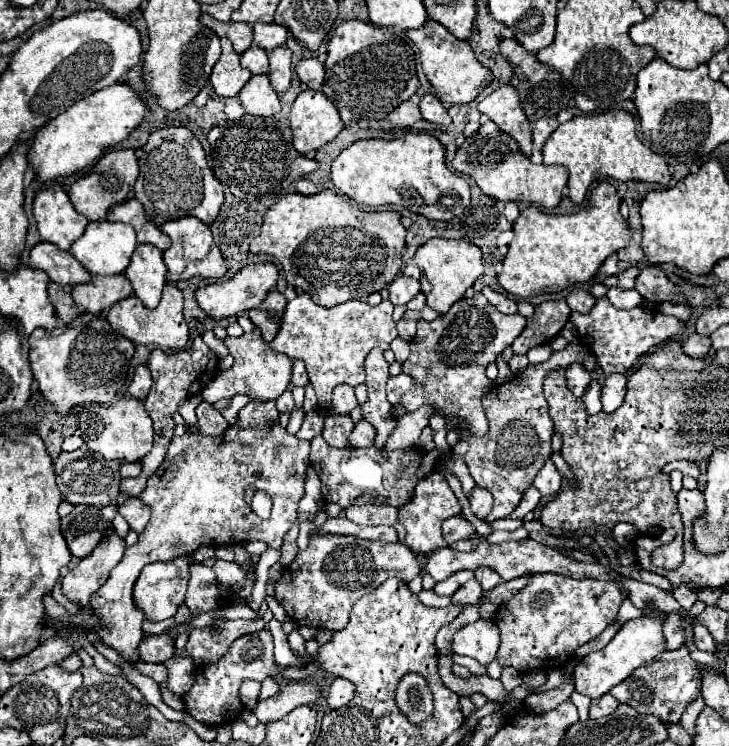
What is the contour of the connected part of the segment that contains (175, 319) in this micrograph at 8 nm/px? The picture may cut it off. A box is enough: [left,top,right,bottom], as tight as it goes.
[105,283,189,351]

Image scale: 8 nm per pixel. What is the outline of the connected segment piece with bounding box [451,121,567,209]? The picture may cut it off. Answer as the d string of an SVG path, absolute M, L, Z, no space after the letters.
M487 121L479 127L477 133L473 133L455 153L455 159L451 161L453 169L457 173L469 175L475 179L479 189L493 199L499 201L527 201L535 207L557 207L563 197L563 187L567 183L567 169L559 165L533 165L527 157L521 155L519 145L499 131L495 123Z

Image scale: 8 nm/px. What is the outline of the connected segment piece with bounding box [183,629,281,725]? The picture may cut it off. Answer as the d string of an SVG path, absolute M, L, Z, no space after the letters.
M269 629L243 635L231 643L227 653L221 655L219 661L199 669L193 687L183 697L185 711L189 715L193 715L197 721L207 723L207 725L221 725L227 721L235 721L243 711L239 698L241 683L245 679L263 681L265 677L279 675L279 671L281 671L281 667L277 667L277 663L273 659L273 637L271 637Z

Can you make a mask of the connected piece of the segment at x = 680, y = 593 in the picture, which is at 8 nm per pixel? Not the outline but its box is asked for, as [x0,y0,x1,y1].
[672,585,697,609]

